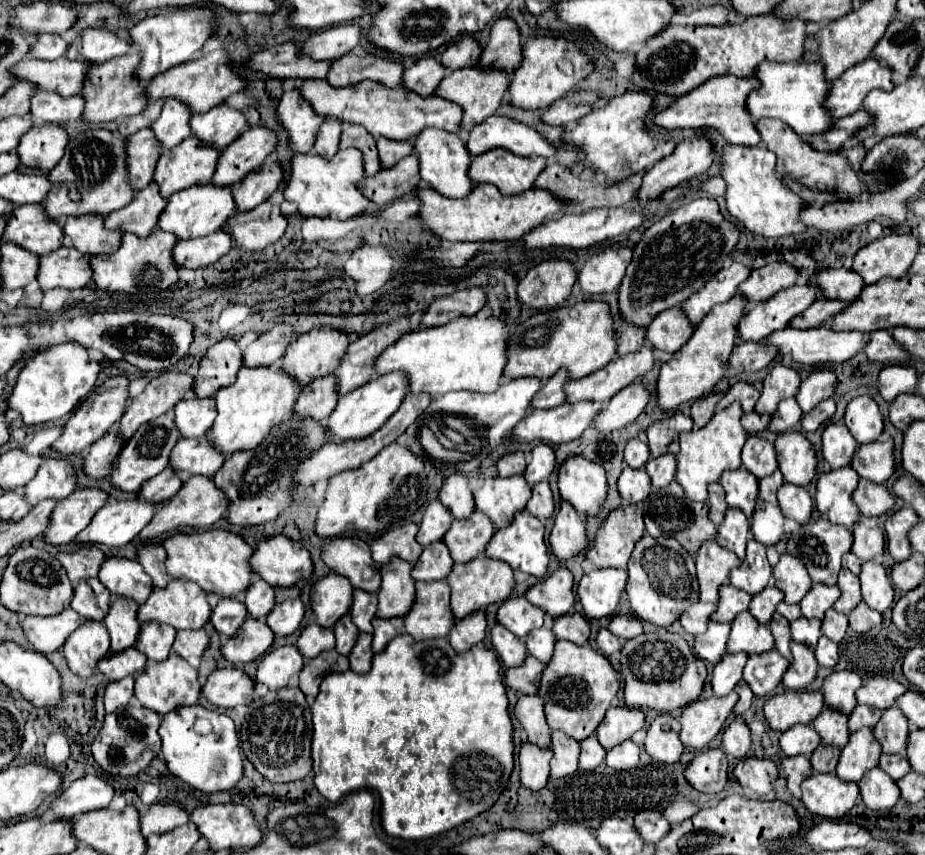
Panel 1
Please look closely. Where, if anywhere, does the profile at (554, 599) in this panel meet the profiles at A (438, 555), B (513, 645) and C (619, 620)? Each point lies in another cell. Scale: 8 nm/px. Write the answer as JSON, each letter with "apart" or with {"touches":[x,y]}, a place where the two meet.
{"A":"apart","B":"apart","C":"apart"}

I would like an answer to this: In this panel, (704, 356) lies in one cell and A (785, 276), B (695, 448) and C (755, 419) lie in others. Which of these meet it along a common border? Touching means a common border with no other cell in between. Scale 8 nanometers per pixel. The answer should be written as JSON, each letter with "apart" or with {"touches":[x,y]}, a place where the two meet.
{"A":{"touches":[745,296]},"B":"apart","C":"apart"}

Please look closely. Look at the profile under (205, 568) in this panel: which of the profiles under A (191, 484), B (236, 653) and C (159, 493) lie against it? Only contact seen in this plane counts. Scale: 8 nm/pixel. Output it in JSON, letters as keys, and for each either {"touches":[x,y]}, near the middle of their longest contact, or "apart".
{"A":{"touches":[185,531]},"B":"apart","C":"apart"}

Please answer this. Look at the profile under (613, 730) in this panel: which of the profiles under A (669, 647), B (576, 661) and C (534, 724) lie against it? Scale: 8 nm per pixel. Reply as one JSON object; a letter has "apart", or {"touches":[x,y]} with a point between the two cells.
{"A":{"touches":[632,707]},"B":{"touches":[603,718]},"C":"apart"}

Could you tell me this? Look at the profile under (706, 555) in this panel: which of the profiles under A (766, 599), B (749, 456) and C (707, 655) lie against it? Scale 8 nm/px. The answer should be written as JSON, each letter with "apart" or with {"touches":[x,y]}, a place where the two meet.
{"A":"apart","B":"apart","C":"apart"}

